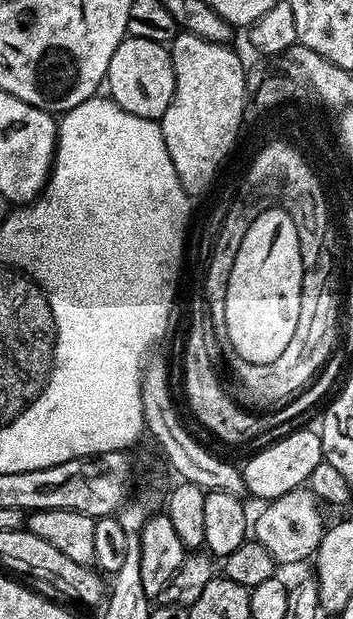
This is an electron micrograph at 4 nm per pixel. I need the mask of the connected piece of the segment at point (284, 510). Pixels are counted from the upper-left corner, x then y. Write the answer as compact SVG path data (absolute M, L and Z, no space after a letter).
M309 488L293 489L288 495L280 495L276 500L267 502L262 511L252 521L253 538L273 556L277 564L292 565L306 558L311 558L318 550L322 535L326 530L326 522L322 519L320 501L311 493Z

